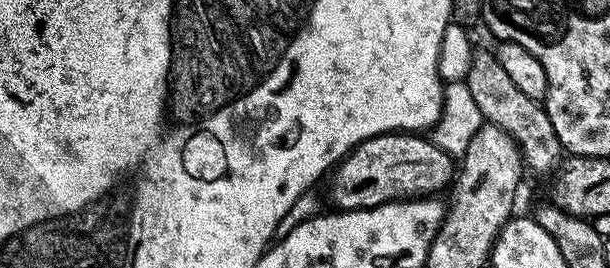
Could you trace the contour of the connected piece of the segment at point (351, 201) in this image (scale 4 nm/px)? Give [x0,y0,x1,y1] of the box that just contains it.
[330,132,456,211]

